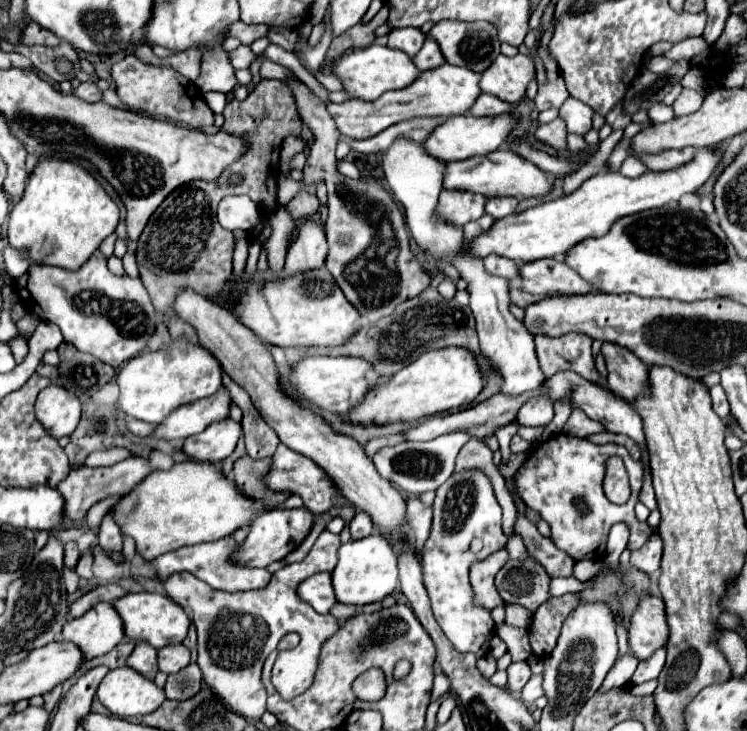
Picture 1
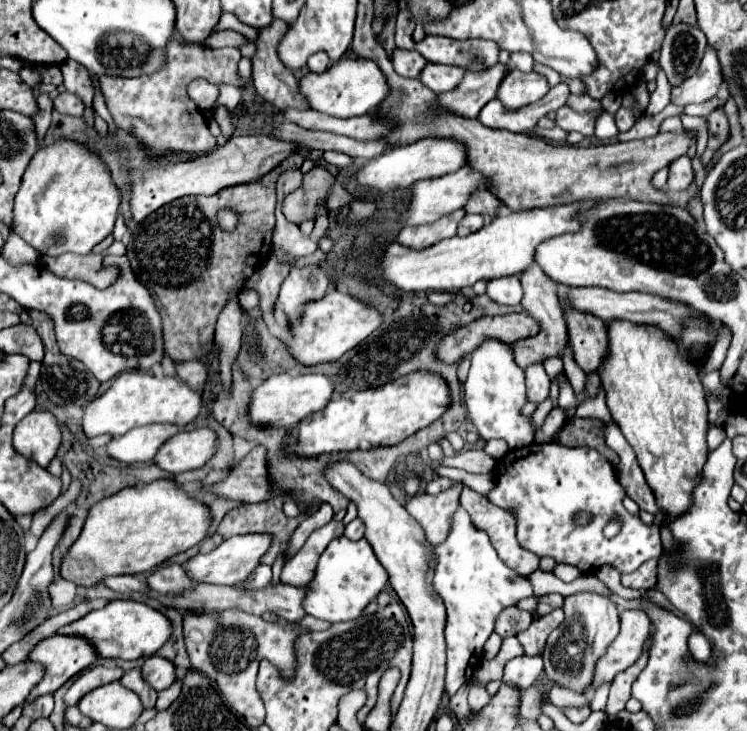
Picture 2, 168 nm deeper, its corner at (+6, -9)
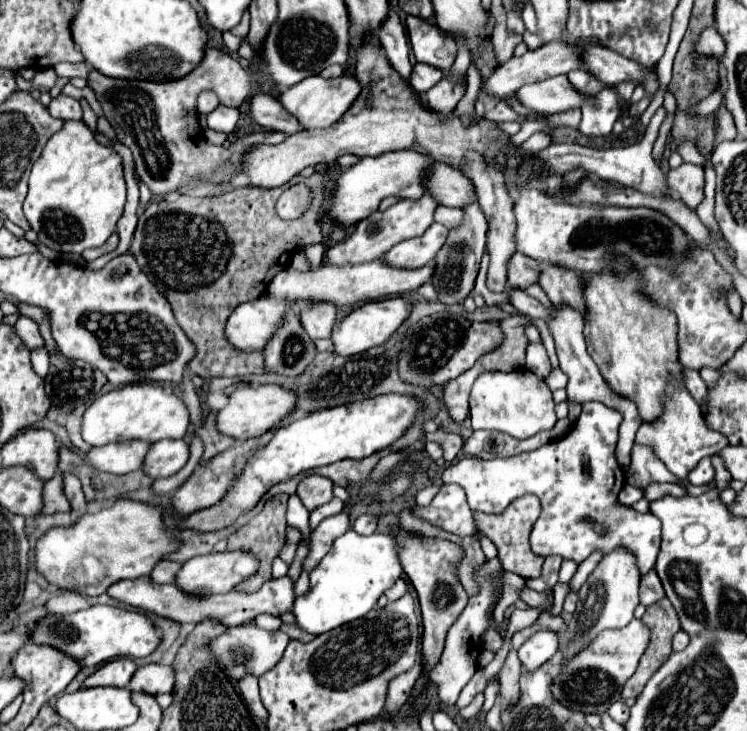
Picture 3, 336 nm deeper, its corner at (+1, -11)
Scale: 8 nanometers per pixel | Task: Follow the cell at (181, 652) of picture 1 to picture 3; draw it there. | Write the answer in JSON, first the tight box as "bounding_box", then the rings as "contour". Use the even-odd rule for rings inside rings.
{"bounding_box":[128,663,174,695],"contour":[[[158,663],[142,665],[136,669],[128,687],[130,691],[144,691],[148,695],[170,693],[174,687],[174,671],[172,667],[158,665]]]}

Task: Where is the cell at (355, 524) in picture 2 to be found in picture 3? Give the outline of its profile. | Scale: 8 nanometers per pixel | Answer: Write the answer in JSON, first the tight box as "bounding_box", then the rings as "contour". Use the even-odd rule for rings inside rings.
{"bounding_box":[352,513,378,535],"contour":[[[364,513],[364,515],[356,517],[356,521],[352,523],[352,529],[360,535],[370,535],[370,533],[376,531],[376,527],[378,527],[378,519],[370,513]]]}

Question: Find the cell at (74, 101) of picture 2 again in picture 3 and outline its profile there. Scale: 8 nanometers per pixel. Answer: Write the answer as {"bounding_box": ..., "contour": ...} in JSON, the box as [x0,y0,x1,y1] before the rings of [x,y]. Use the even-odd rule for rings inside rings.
{"bounding_box":[48,95,82,121],"contour":[[[58,95],[50,101],[48,111],[52,117],[58,117],[62,121],[66,119],[82,119],[82,109],[80,103],[74,97],[66,97],[66,95]]]}

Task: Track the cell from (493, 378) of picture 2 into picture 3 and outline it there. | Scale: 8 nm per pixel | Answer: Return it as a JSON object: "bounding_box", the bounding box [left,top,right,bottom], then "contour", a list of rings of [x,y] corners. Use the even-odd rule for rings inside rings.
{"bounding_box":[470,369,556,439],"contour":[[[516,369],[510,373],[482,373],[470,393],[470,419],[472,429],[494,429],[508,433],[516,439],[528,439],[544,429],[552,429],[556,423],[554,399],[546,381],[532,375],[528,369]]]}

